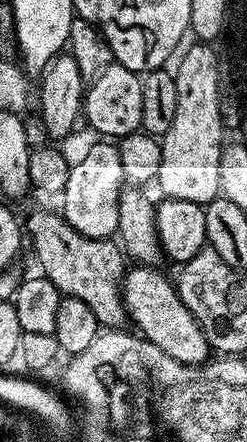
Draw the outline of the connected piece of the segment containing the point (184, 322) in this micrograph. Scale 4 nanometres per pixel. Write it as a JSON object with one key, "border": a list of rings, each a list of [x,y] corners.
{"border":[[[136,264],[125,273],[122,293],[127,317],[137,326],[135,329],[142,337],[166,352],[166,356],[187,366],[198,366],[209,361],[210,347],[198,320],[194,320],[186,304],[182,304],[180,291],[171,281],[167,282],[160,272],[151,266]]]}

